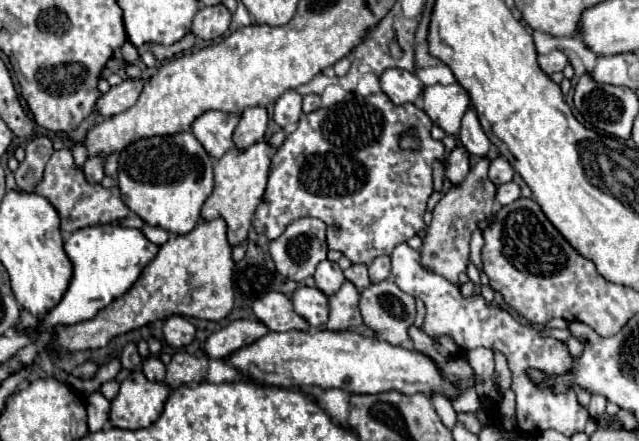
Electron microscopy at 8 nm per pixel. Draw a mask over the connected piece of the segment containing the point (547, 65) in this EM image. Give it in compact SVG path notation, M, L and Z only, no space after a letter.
M553 50L551 54L545 54L545 56L539 56L539 66L541 70L549 76L553 72L561 72L567 64L567 56L561 52L561 50Z

